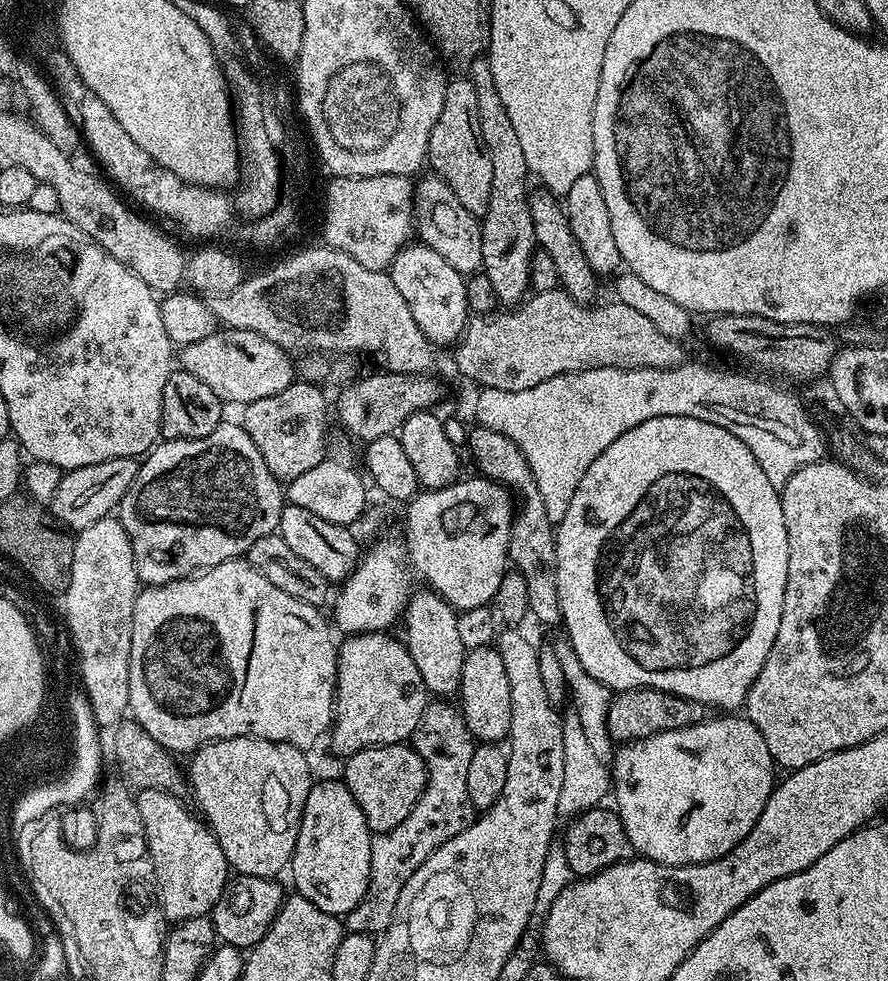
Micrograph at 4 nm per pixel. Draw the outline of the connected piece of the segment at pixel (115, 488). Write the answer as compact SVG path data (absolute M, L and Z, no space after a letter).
M110 458L94 466L67 469L58 482L58 490L54 490L50 512L68 530L81 530L92 526L99 519L111 517L119 509L120 500L126 490L130 490L139 469L140 464L133 458Z

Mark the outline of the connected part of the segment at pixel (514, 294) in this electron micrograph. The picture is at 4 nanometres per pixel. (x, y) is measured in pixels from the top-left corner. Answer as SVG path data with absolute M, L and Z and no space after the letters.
M487 59L473 60L467 65L467 75L474 86L474 95L478 101L478 122L482 126L482 142L490 154L490 166L494 169L494 182L490 186L490 206L480 220L482 230L482 272L490 278L494 286L497 301L504 306L516 306L529 295L530 266L532 255L538 251L534 234L534 218L530 218L528 197L530 173L526 166L526 157L518 143L518 134L510 123L510 114L498 95L498 86L494 86L494 74Z

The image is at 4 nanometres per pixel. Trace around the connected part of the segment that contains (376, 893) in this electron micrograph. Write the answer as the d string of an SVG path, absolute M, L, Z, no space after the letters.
M444 700L431 701L419 720L419 726L412 735L411 747L427 766L427 786L424 787L424 792L418 802L415 803L414 809L394 830L373 833L371 838L371 882L363 903L344 917L345 929L348 932L382 934L393 918L393 908L397 904L398 894L401 893L402 886L409 880L410 875L418 870L422 862L438 846L444 845L450 838L456 837L475 820L476 811L467 793L467 770L470 767L471 755L476 741L470 734L464 716L461 715L459 709L455 705L446 704L446 702Z

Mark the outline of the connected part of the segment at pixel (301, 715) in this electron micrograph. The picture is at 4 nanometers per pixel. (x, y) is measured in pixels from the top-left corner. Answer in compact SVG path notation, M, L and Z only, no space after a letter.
M241 558L241 559L238 559L238 560L227 560L227 561L226 561L226 562L222 562L222 563L221 563L221 564L219 564L219 565L218 565L218 566L214 566L214 567L213 567L213 568L206 568L206 569L203 569L203 571L201 571L201 572L200 572L200 573L199 573L199 574L193 574L193 575L191 575L191 576L189 576L189 577L187 577L187 578L185 578L185 579L182 579L182 580L171 580L171 582L170 582L170 583L168 583L168 584L158 584L158 585L155 585L155 586L144 586L144 587L141 587L141 588L140 588L140 589L139 589L139 592L138 592L138 594L137 594L137 596L136 596L136 605L135 605L135 606L134 606L134 612L133 612L133 641L132 641L132 642L131 642L131 643L130 643L130 662L129 662L129 702L128 702L128 709L127 709L127 711L128 711L128 712L129 712L129 713L130 713L130 716L131 716L131 719L133 719L133 720L135 720L135 721L136 721L136 723L137 723L137 724L140 724L140 725L141 725L141 726L142 726L142 727L143 727L143 728L144 728L144 729L145 729L145 730L146 730L146 734L147 734L147 735L148 735L148 736L149 736L149 737L150 737L150 738L154 738L154 742L158 742L158 743L159 743L159 744L161 744L161 746L163 746L163 748L167 748L167 749L168 749L168 751L169 751L169 752L171 752L171 753L173 753L173 754L181 754L181 753L180 753L180 752L185 752L185 754L191 754L191 753L193 753L193 752L195 752L195 751L196 751L196 749L197 749L197 748L199 748L199 747L201 747L201 746L203 746L203 745L206 745L206 744L211 744L211 743L212 743L212 741L213 741L213 740L229 740L229 739L230 739L230 738L234 738L234 737L235 737L235 736L256 736L256 737L257 737L257 738L258 738L258 739L260 739L260 740L279 740L279 741L281 741L281 742L283 742L283 743L286 743L286 744L289 744L289 745L290 745L290 746L294 746L294 747L295 747L295 748L302 748L302 749L305 749L305 750L308 750L308 749L311 749L311 748L310 748L310 746L311 746L311 744L316 744L316 743L318 743L318 742L319 742L319 740L320 740L320 739L322 739L322 738L323 738L323 736L324 736L324 739L325 739L325 737L327 737L327 736L328 736L328 735L329 735L329 732L330 732L330 729L331 729L331 727L332 727L332 722L333 722L333 719L334 719L334 717L335 717L335 715L336 715L336 654L337 654L337 651L338 651L338 644L337 644L337 641L335 641L335 642L334 642L334 641L332 641L332 632L333 632L333 629L332 629L332 628L331 628L331 627L330 627L330 624L329 624L329 628L330 628L330 629L328 629L328 624L327 624L327 622L326 622L326 621L324 621L324 616L323 616L323 614L322 614L322 613L320 613L320 612L323 612L323 611L321 611L321 609L320 609L320 608L319 608L319 607L317 607L317 605L315 605L315 604L307 604L307 603L306 603L306 602L302 602L302 601L301 601L301 600L299 600L299 599L298 599L298 598L290 598L290 594L285 594L285 592L283 592L283 591L282 591L282 590L278 590L278 586L274 586L274 582L270 582L270 578L262 578L262 574L258 574L258 570L254 570L254 566L253 566L253 565L252 565L252 564L250 564L250 563L248 563L248 561L247 561L247 559L244 559L244 558Z

